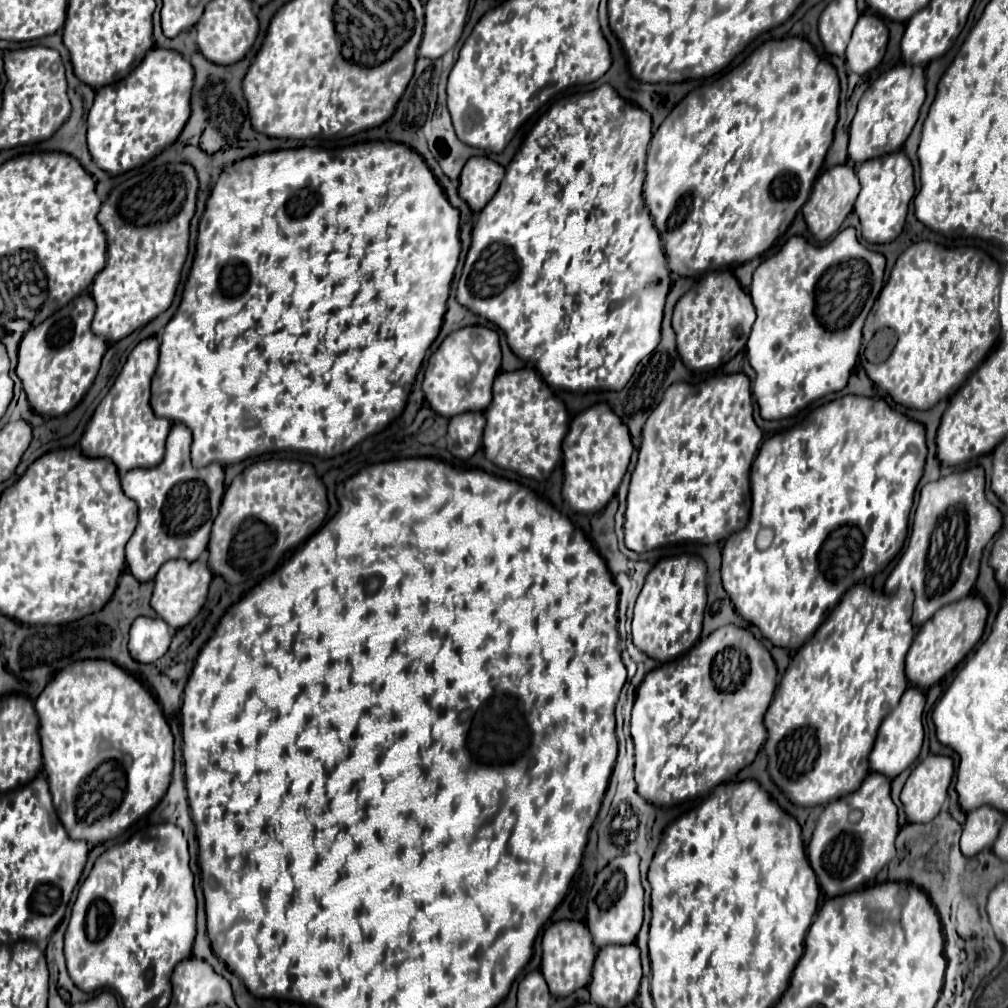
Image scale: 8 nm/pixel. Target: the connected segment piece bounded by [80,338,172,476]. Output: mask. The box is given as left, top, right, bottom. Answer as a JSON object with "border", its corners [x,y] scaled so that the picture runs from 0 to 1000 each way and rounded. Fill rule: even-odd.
{"border":[[[145,335],[129,349],[127,359],[95,405],[79,437],[83,452],[111,456],[119,472],[133,464],[153,464],[163,454],[163,440],[171,421],[165,415],[157,415],[149,405],[149,377],[157,361],[157,343],[157,335]]]}

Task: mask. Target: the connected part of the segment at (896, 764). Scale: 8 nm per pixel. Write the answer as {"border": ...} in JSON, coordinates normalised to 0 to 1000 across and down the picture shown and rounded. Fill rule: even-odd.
{"border":[[[903,681],[893,698],[877,712],[871,724],[871,732],[867,736],[867,742],[863,746],[863,764],[877,768],[879,772],[887,774],[893,766],[897,766],[913,748],[915,734],[917,734],[917,722],[915,722],[915,704],[917,704],[917,687]]]}

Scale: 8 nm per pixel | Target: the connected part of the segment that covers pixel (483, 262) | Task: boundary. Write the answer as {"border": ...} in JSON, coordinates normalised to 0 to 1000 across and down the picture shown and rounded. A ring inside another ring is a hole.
{"border":[[[595,85],[583,93],[579,93],[573,101],[565,105],[550,103],[528,127],[518,147],[508,157],[502,175],[496,183],[492,194],[482,202],[482,206],[474,212],[472,224],[468,228],[468,244],[462,254],[462,262],[458,268],[458,276],[454,280],[452,298],[462,304],[466,310],[486,317],[494,325],[502,329],[504,343],[508,349],[526,359],[540,379],[548,385],[560,385],[567,389],[583,389],[583,387],[617,387],[627,375],[631,363],[639,353],[643,353],[655,339],[655,321],[657,308],[661,302],[661,292],[665,288],[667,276],[663,268],[663,260],[657,250],[655,232],[647,222],[645,210],[639,204],[637,183],[639,183],[639,163],[641,163],[641,147],[647,137],[647,117],[635,109],[633,105],[623,103],[613,95],[607,85]]]}

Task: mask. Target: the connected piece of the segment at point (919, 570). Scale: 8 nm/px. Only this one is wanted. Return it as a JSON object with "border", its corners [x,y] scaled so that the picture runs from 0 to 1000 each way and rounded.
{"border":[[[966,462],[923,478],[913,488],[905,528],[883,567],[877,587],[887,589],[895,575],[905,577],[905,619],[915,621],[935,601],[964,589],[978,540],[994,524],[994,510],[976,490],[976,466]]]}

